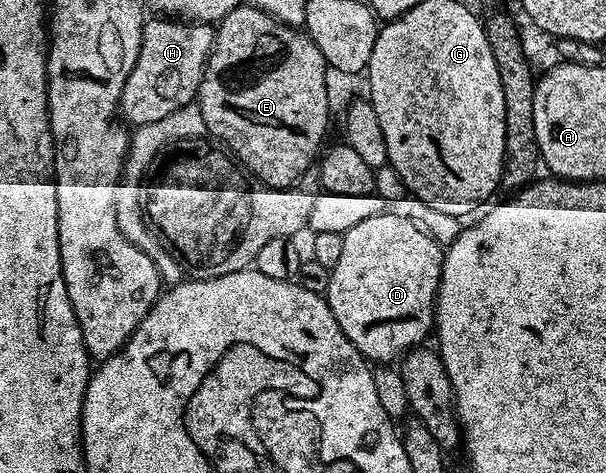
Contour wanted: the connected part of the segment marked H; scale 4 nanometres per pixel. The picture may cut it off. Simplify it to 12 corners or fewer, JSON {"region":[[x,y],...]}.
{"region":[[154,17],[126,78],[145,122],[195,102],[209,23]]}

